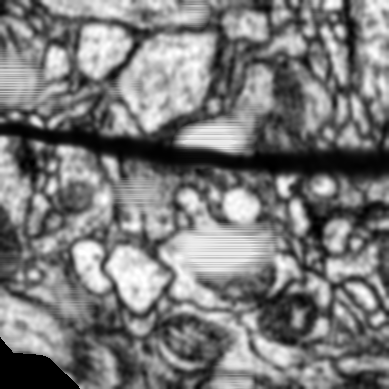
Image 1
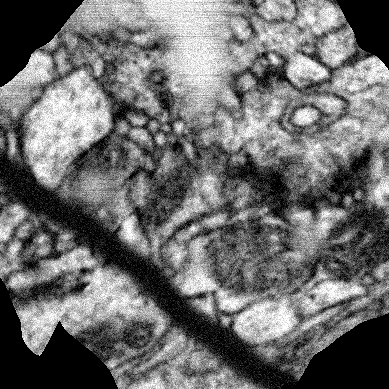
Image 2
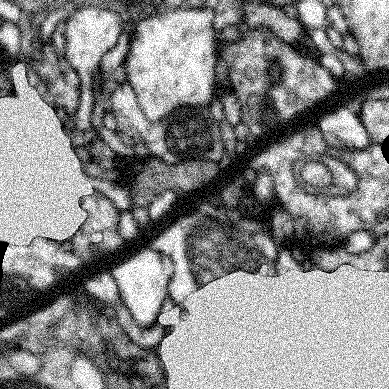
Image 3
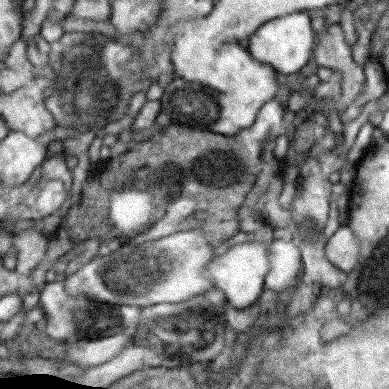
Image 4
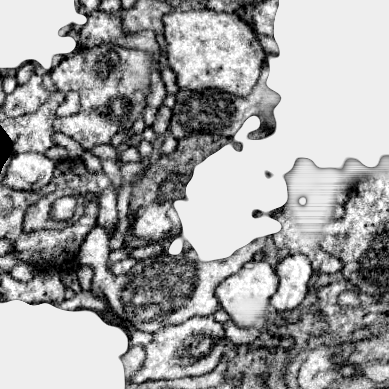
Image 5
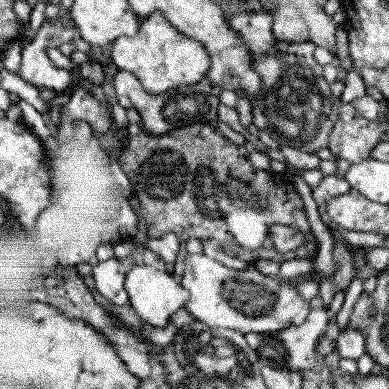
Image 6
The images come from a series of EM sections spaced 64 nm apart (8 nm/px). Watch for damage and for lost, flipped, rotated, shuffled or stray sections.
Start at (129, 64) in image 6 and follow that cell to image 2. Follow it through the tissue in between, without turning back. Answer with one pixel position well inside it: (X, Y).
(67, 119)

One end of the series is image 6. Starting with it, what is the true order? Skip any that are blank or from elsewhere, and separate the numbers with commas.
6, 4, 1, 5, 3, 2

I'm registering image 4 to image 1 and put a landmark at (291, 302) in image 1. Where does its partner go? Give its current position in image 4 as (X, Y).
(86, 304)

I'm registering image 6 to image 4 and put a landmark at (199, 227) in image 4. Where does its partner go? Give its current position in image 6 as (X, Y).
(180, 248)

